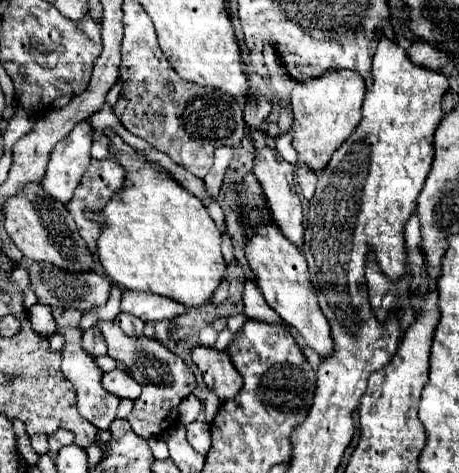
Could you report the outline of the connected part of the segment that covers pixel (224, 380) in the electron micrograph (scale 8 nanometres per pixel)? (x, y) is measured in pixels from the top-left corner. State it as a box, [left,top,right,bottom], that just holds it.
[191,346,243,402]

